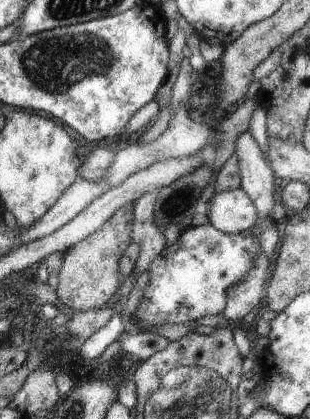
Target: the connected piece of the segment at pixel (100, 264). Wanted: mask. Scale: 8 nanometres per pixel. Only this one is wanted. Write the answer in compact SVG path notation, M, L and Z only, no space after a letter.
M134 202L120 207L106 219L93 233L66 249L62 254L63 262L57 273L57 287L54 293L67 309L82 312L104 307L109 297L120 288L117 263L125 248L131 243L130 227L133 214L127 212Z

